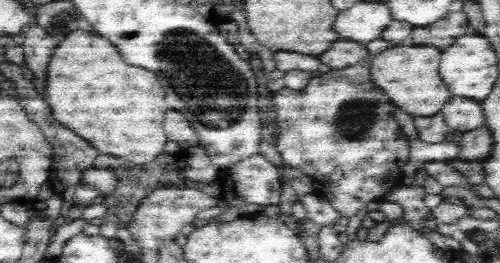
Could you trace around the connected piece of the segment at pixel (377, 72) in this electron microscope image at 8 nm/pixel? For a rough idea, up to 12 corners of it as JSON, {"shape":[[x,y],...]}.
{"shape":[[394,47],[372,59],[372,81],[396,107],[430,117],[452,93],[440,49]]}

